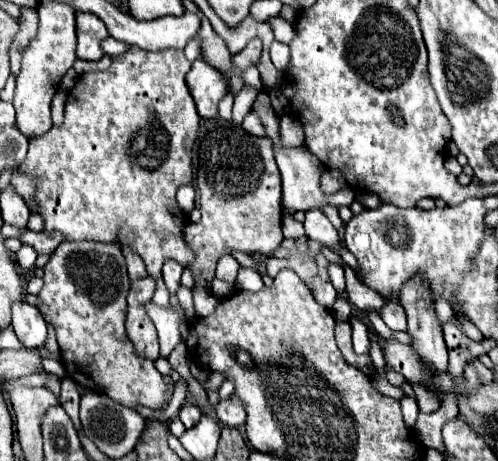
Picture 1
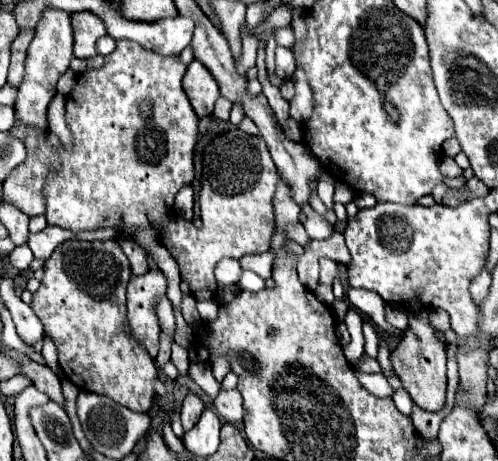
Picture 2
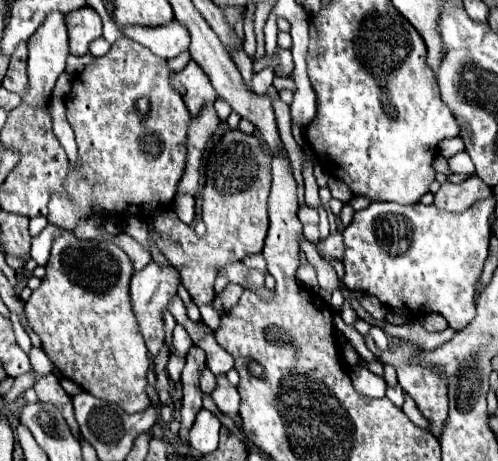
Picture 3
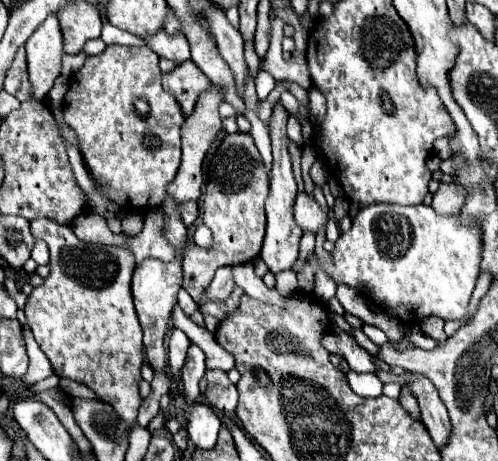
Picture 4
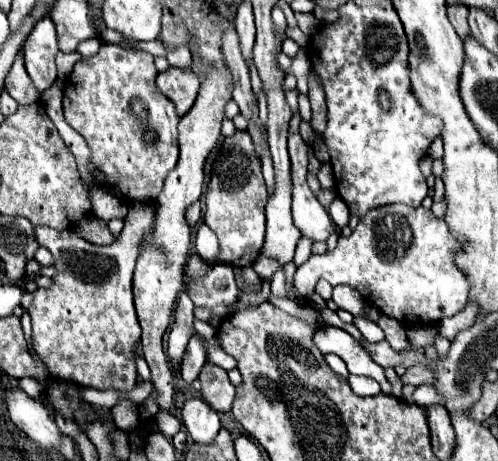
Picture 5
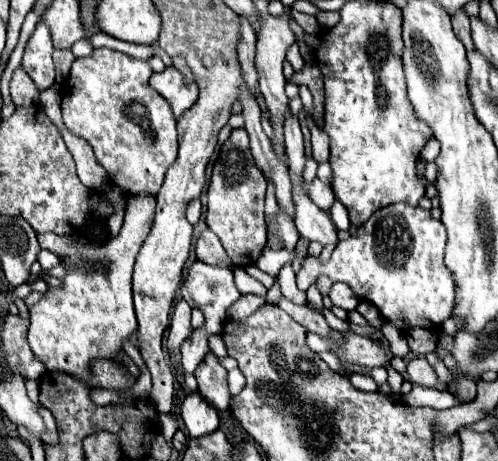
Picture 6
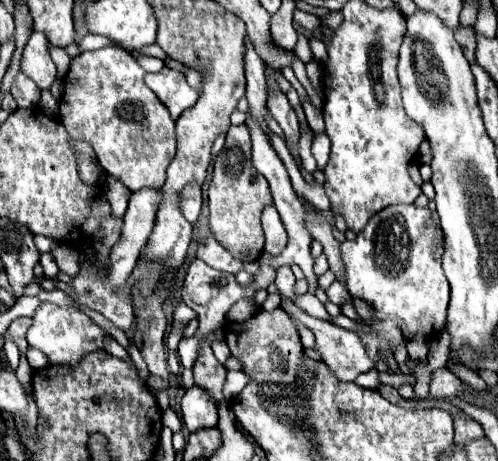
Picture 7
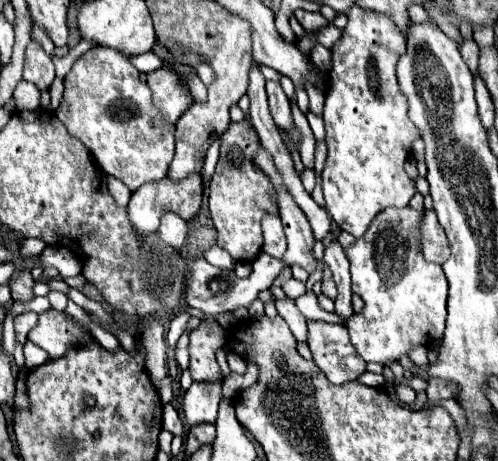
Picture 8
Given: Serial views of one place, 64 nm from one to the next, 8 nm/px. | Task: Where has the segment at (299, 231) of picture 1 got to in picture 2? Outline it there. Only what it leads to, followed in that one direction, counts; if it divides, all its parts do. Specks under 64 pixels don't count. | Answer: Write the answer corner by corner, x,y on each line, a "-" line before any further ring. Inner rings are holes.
296,224
296,226
290,226
288,228
288,236
294,240
294,242
298,242
300,246
308,246
308,242
310,242
310,238
308,238
308,234
306,234
306,230
304,230
304,226
302,224

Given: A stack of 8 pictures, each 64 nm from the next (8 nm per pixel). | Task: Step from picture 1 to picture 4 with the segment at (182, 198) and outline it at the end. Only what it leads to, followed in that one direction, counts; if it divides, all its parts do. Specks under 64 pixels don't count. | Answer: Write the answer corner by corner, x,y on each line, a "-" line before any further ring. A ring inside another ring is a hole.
189,201
179,206
179,212
186,226
192,226
198,218
198,204
195,201

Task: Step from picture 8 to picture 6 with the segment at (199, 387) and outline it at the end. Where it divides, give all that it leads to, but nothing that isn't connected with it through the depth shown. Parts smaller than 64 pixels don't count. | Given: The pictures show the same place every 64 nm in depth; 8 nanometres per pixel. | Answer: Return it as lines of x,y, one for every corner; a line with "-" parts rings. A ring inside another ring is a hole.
192,392
182,400
180,414
192,438
204,436
206,432
214,432
216,428
220,428
220,418
216,408
212,408
200,396
200,392

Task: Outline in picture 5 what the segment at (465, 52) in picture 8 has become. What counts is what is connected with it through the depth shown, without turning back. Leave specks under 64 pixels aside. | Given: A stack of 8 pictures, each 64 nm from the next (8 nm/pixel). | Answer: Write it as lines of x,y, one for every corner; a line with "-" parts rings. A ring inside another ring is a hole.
450,4
448,6
448,18
456,30
456,34
466,40
470,36
470,28
468,28
468,8
462,4

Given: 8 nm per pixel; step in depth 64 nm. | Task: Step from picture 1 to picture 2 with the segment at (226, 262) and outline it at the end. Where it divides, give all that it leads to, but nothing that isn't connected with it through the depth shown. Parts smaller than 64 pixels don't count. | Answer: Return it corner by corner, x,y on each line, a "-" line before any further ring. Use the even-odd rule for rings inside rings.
224,258
220,260
220,264
216,266
216,280
218,284
238,284
240,280
240,274
242,274
242,268
236,260
232,258

